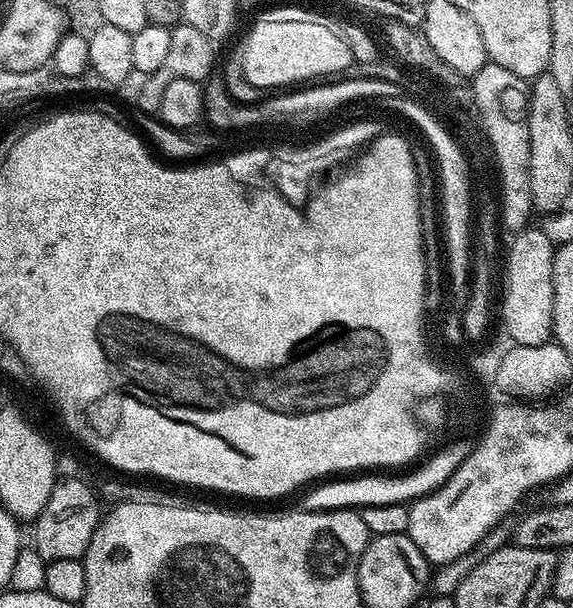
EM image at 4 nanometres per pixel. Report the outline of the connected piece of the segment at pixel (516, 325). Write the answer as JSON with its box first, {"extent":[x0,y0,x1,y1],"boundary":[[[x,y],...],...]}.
{"extent":[502,227,555,346],"boundary":[[[538,227],[524,229],[524,237],[512,249],[512,283],[506,307],[506,322],[502,327],[515,346],[540,345],[551,340],[553,319],[553,253],[555,246],[542,237]]]}

